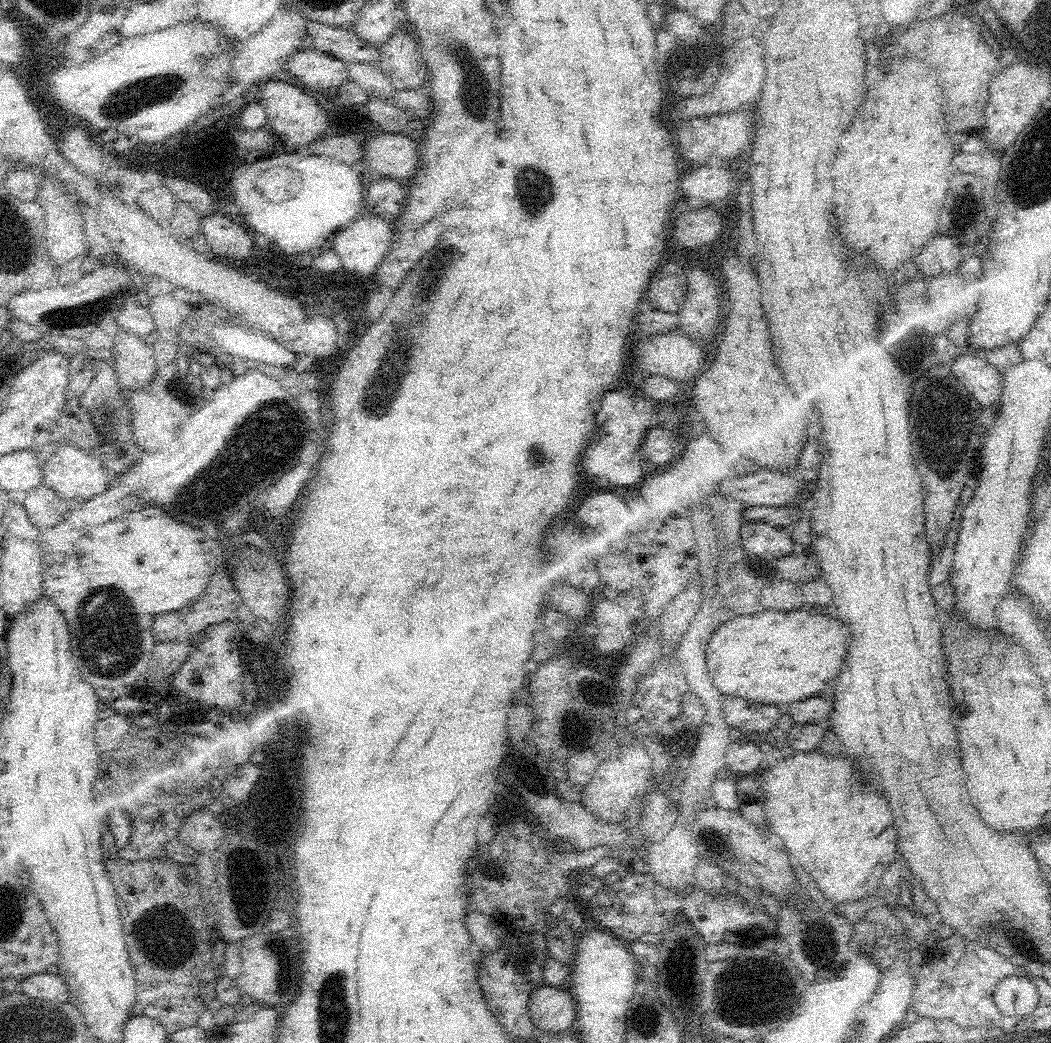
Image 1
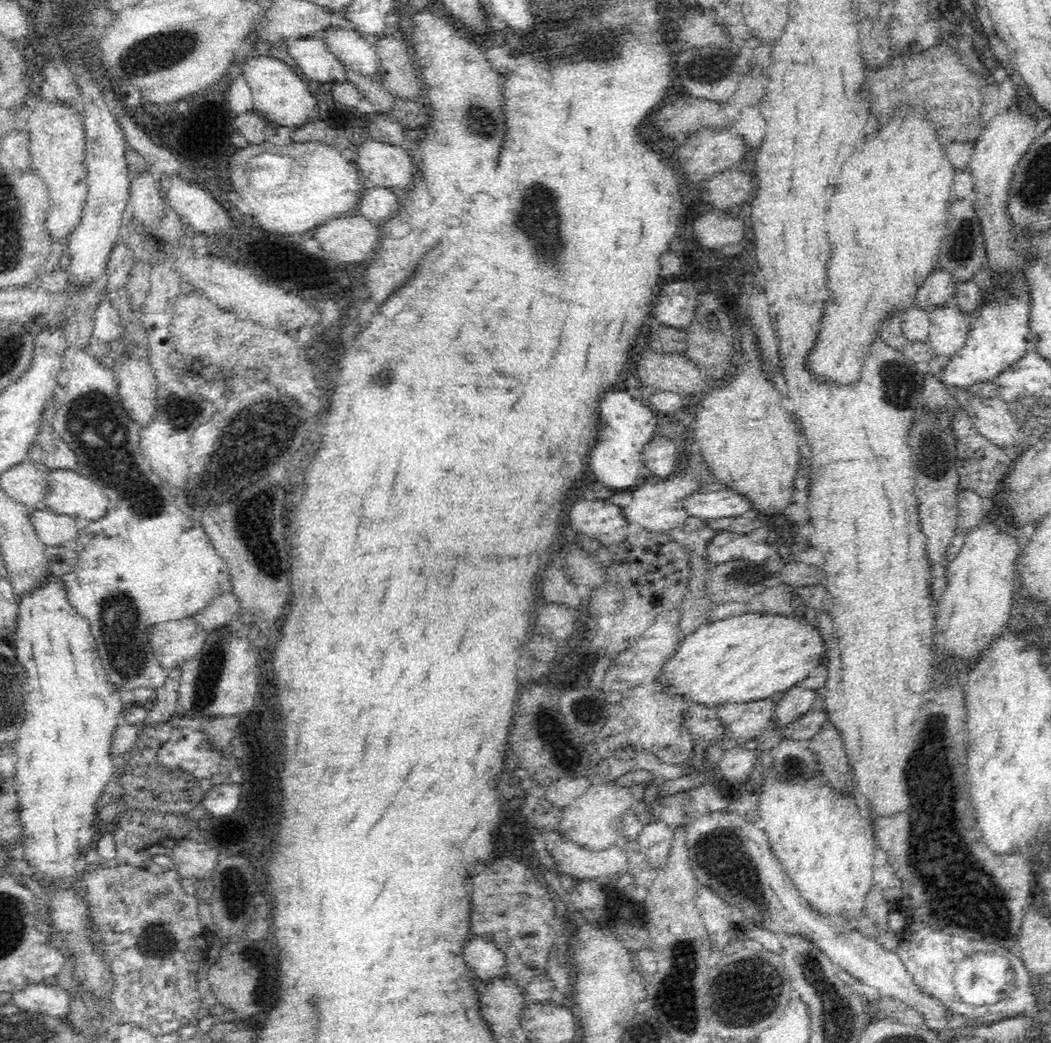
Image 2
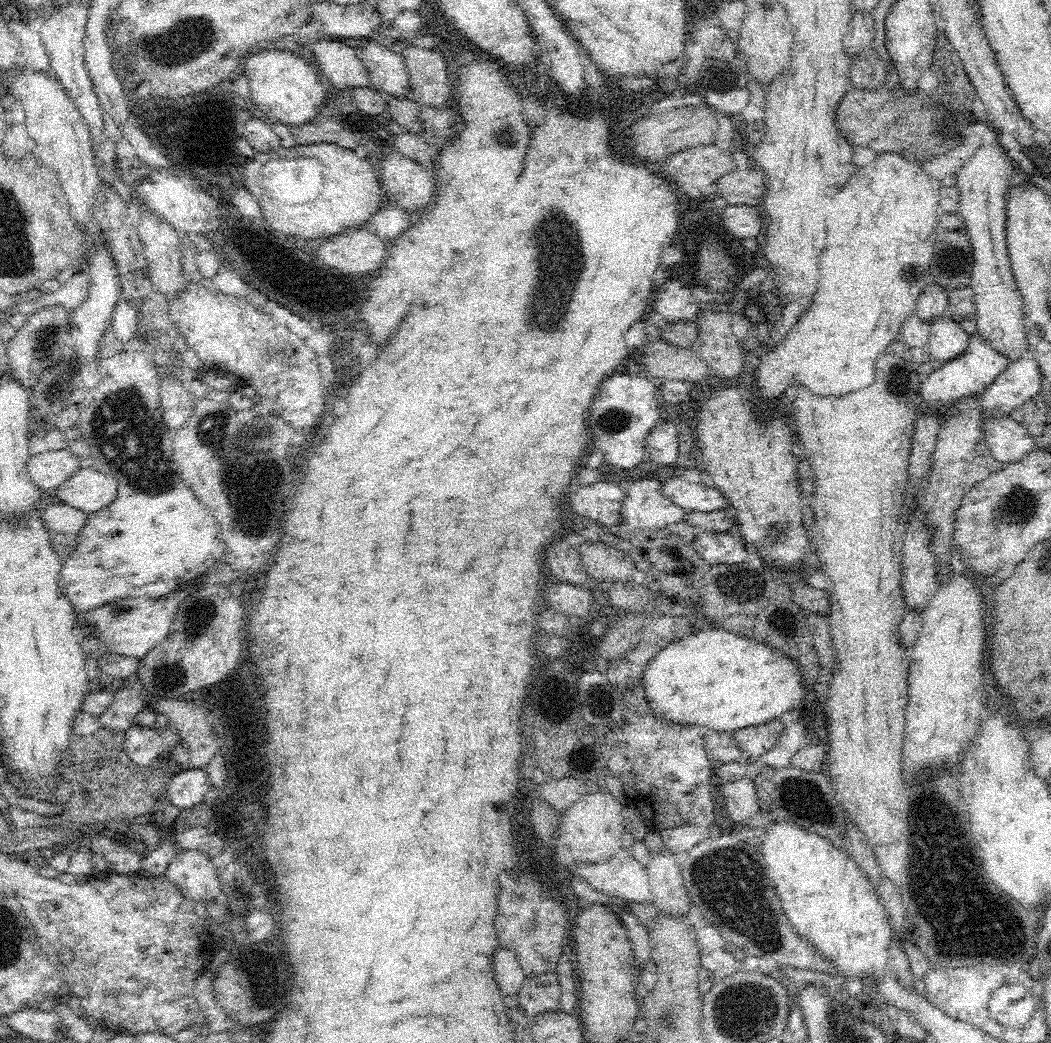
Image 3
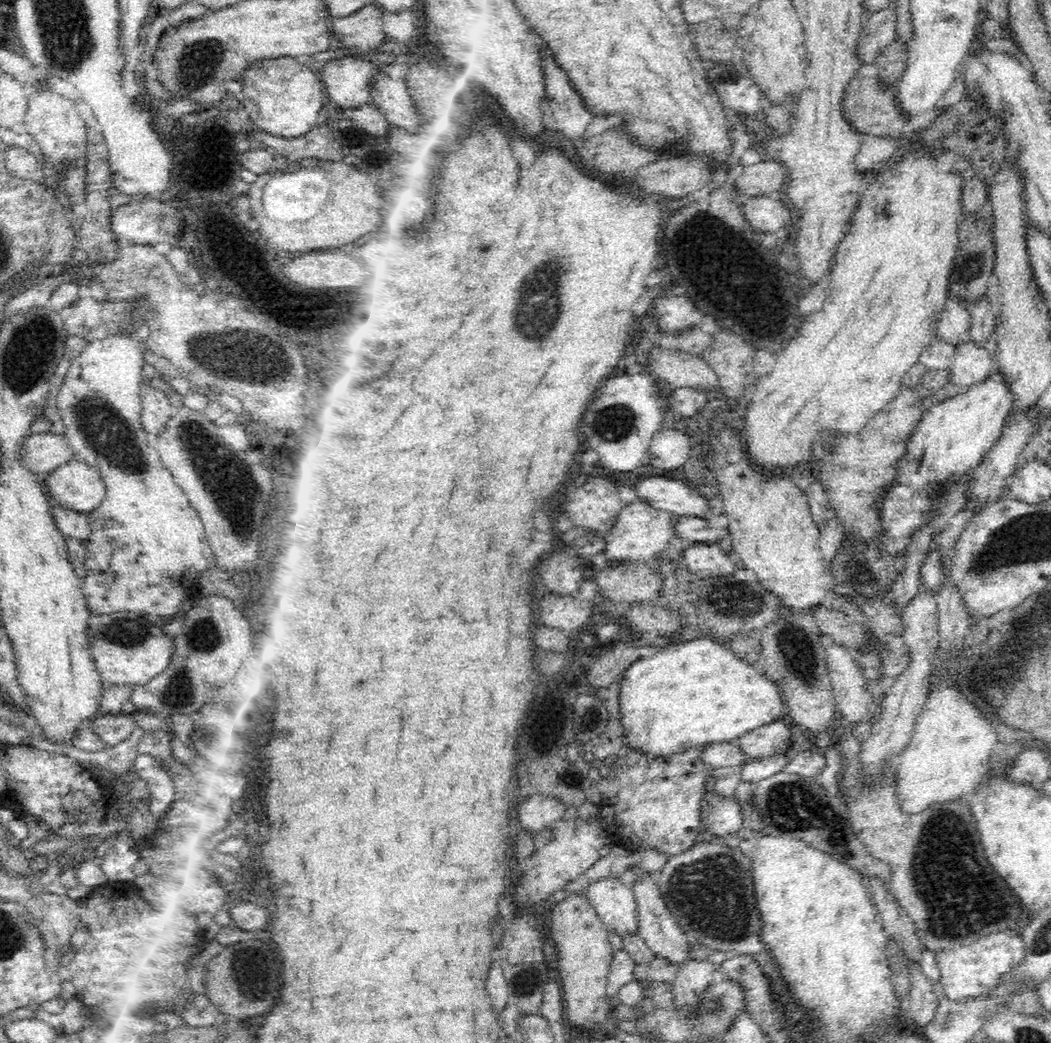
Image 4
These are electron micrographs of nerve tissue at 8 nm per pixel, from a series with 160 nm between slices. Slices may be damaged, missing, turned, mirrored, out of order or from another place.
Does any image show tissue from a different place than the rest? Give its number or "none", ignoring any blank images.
none

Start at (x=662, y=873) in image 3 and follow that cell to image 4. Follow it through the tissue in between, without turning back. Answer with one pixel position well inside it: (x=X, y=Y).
(x=654, y=921)

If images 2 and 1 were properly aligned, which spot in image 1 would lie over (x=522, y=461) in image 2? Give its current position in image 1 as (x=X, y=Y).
(x=514, y=470)

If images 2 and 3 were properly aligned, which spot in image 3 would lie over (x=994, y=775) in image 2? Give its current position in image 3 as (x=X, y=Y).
(x=994, y=813)

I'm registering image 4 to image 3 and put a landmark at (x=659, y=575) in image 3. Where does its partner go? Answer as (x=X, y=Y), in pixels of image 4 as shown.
(x=663, y=580)

